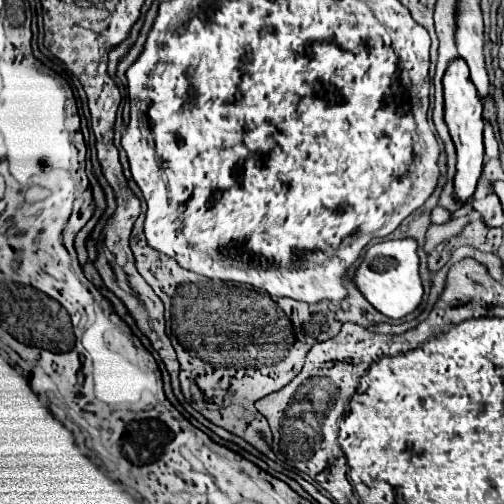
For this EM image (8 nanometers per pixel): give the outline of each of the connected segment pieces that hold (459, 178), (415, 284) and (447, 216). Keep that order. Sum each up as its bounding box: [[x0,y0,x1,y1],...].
[[443,56,483,202],[355,238,423,318],[431,206,451,224]]

